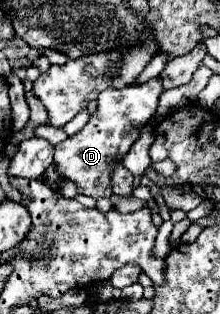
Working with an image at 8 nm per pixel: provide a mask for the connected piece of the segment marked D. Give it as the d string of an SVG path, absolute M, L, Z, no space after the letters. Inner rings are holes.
M151 79L145 85L129 85L129 89L105 89L99 95L99 107L91 115L89 123L75 135L67 137L55 147L53 165L61 179L73 181L81 195L93 199L111 197L111 173L115 163L131 149L139 139L145 123L155 115L161 95L161 79Z

